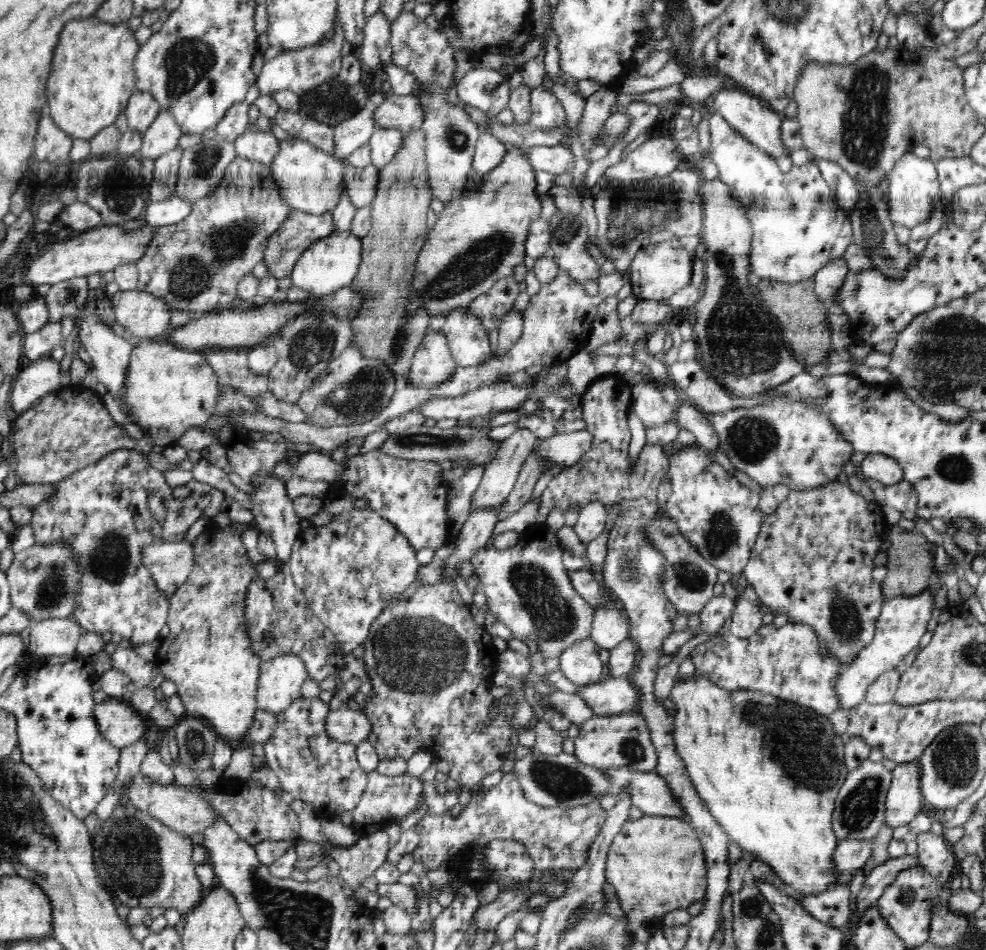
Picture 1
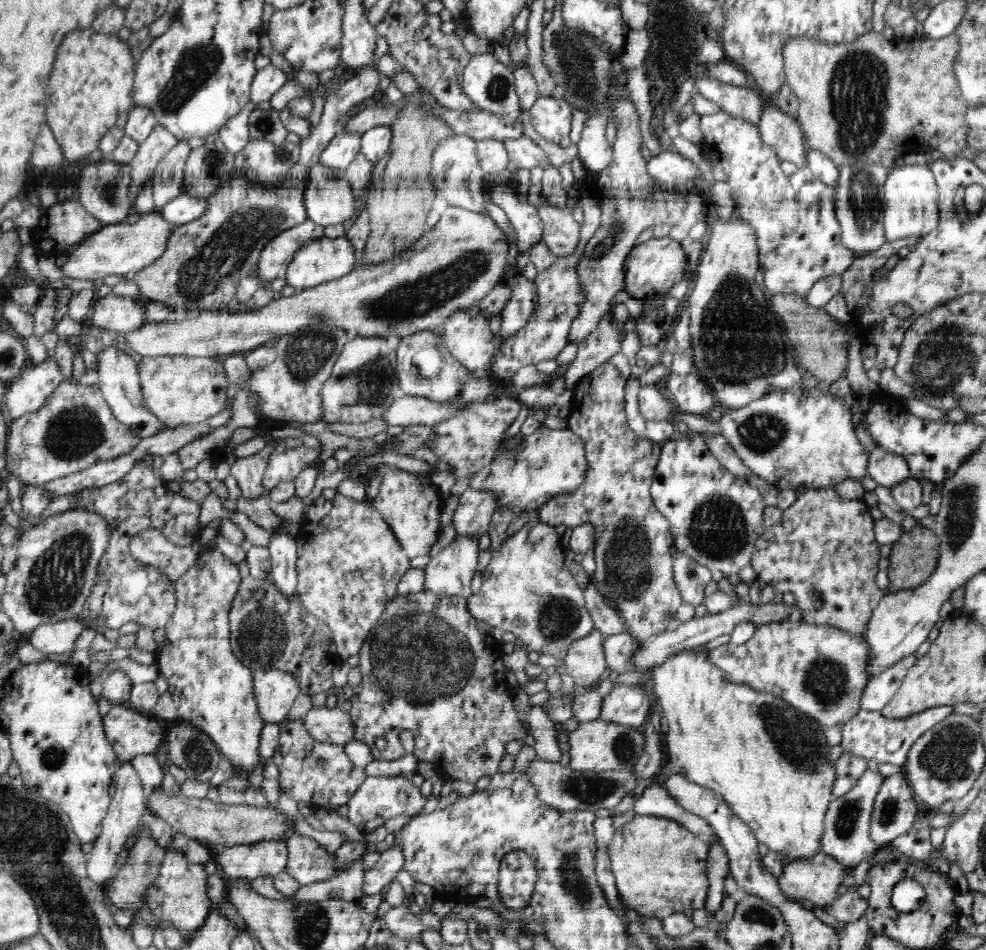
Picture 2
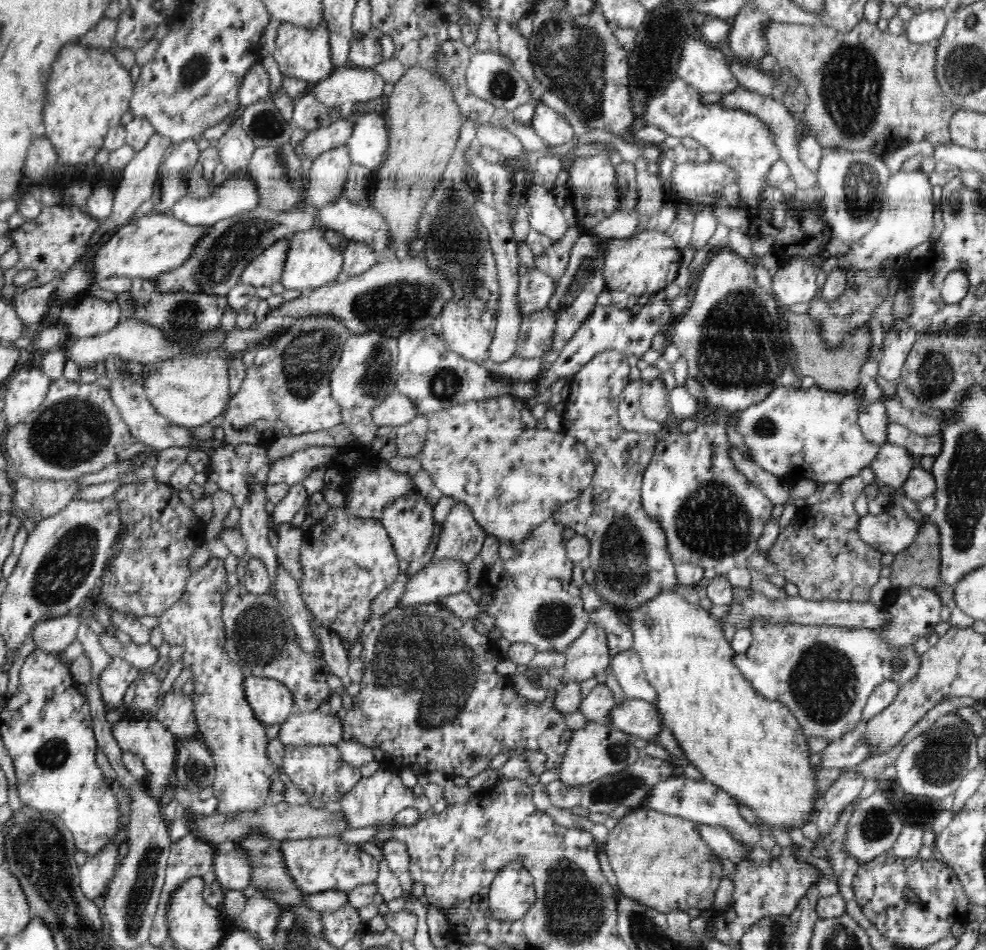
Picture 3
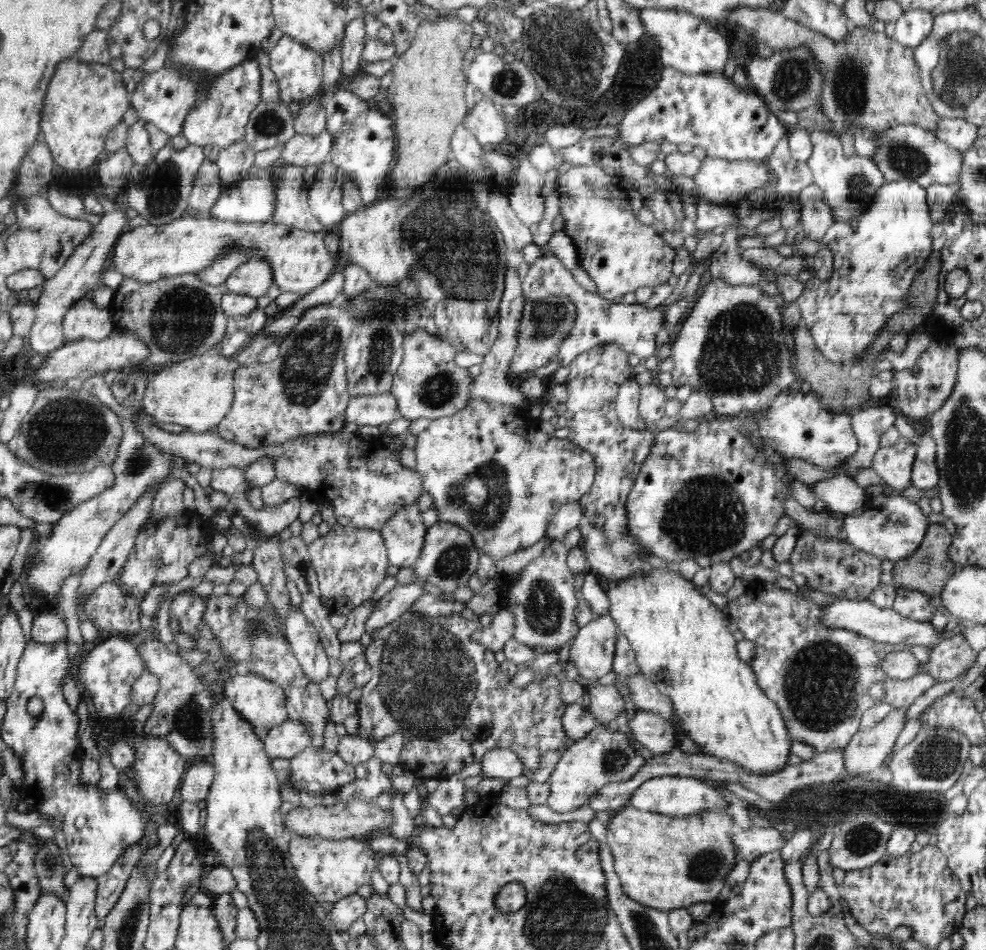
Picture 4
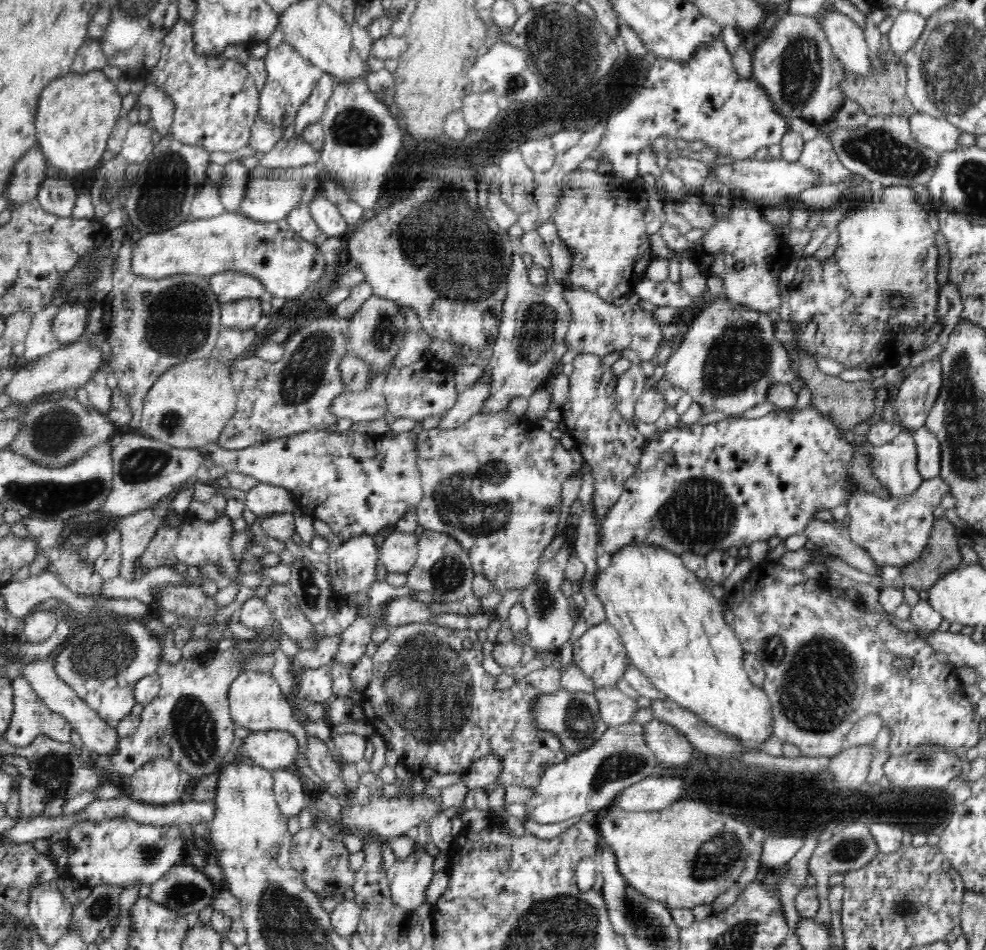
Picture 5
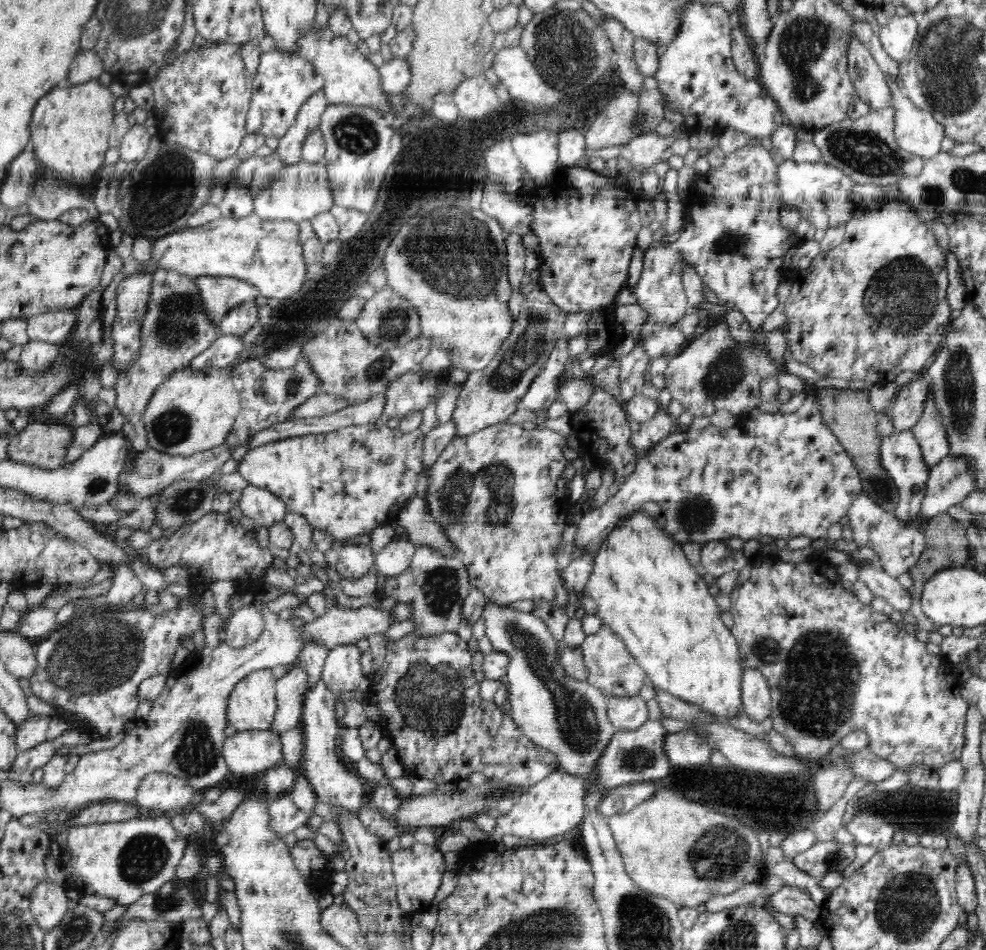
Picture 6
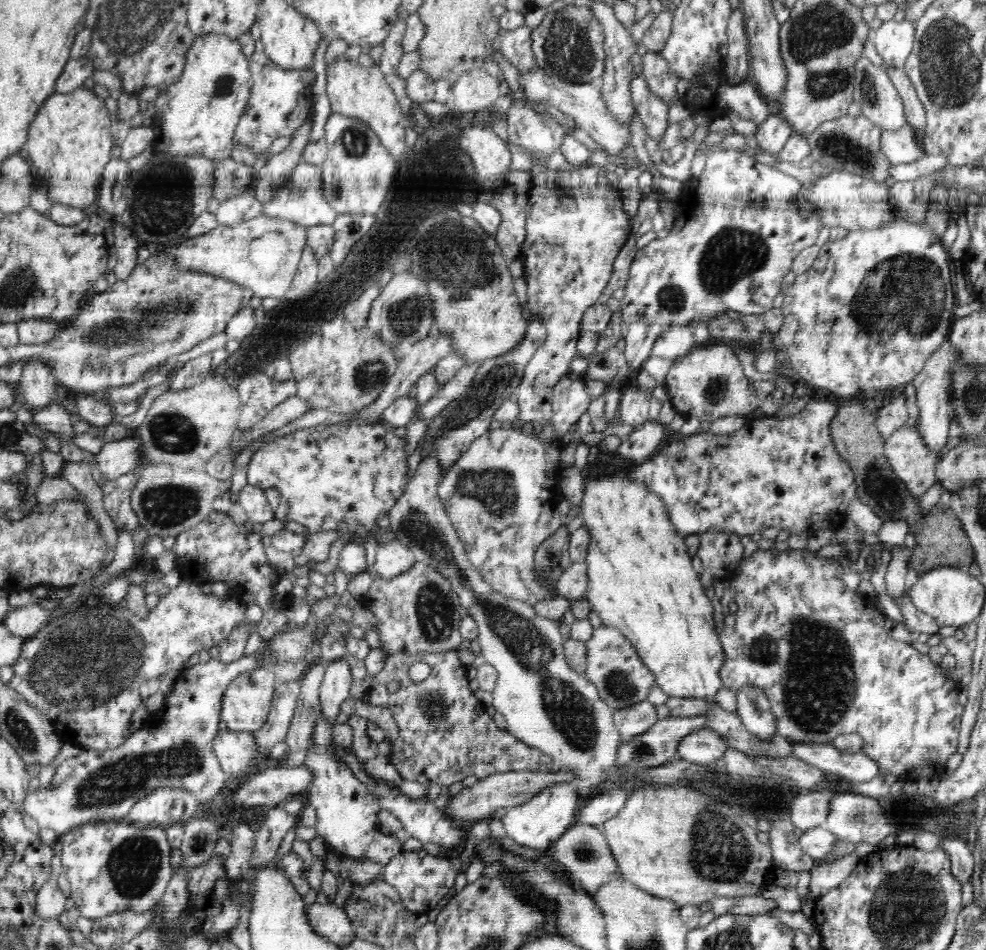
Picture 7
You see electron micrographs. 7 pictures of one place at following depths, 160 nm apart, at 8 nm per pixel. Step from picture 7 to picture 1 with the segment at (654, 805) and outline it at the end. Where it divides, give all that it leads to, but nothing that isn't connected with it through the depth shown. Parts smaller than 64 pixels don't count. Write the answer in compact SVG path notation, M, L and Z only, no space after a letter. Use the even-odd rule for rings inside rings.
M644 815L634 822L627 821L607 853L605 879L614 886L632 932L642 923L659 921L672 910L686 909L705 897L708 886L706 860L698 834L688 821L680 818Z

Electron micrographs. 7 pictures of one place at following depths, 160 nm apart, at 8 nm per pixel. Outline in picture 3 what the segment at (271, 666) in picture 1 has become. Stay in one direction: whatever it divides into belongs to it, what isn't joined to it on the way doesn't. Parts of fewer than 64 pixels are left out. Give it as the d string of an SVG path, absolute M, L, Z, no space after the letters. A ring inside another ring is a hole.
M247 672L243 693L255 717L266 726L281 725L295 713L296 704L290 689L272 678Z

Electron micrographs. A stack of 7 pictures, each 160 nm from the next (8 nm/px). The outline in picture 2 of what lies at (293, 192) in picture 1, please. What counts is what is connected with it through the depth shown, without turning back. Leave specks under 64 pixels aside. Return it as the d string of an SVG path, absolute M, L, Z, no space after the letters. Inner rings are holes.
M316 162L308 172L304 190L307 218L327 227L356 218L356 204L345 170L332 170Z

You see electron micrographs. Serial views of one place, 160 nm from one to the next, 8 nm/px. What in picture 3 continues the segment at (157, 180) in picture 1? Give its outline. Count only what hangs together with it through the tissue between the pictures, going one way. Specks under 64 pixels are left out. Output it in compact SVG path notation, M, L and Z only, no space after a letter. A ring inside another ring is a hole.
M196 139L171 143L167 147L158 169L158 182L150 198L153 211L170 214L172 206L188 194L188 182L200 152Z

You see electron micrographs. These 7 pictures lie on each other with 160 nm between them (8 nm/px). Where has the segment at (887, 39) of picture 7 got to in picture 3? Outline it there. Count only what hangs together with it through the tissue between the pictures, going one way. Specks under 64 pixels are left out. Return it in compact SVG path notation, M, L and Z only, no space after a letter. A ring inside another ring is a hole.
M940 9L915 12L914 16L905 22L905 35L908 37L908 40L914 44L935 43L943 35L947 18L948 12Z

